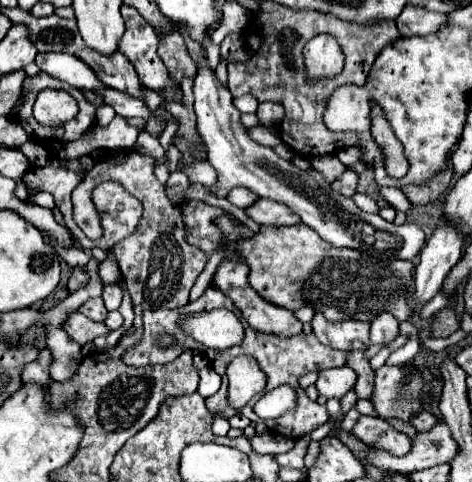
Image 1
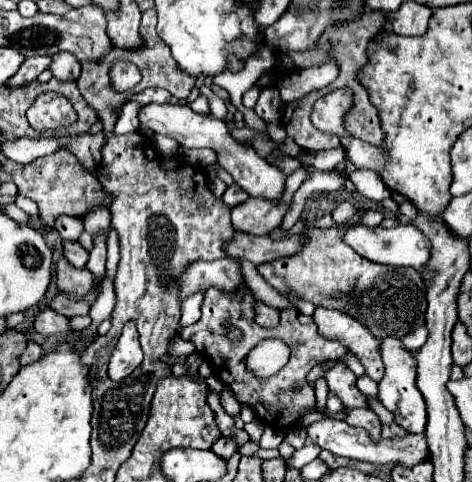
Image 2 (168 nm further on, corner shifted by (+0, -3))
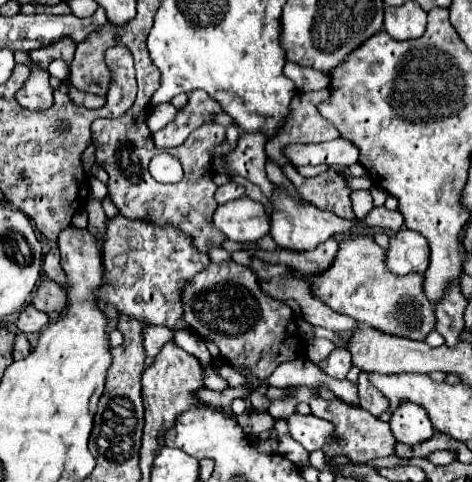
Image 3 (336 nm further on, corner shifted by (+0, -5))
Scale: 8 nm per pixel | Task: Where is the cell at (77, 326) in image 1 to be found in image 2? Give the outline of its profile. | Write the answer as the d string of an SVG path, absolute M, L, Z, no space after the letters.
M44 309L34 317L34 331L40 335L54 335L68 331L68 319L54 313L52 309Z

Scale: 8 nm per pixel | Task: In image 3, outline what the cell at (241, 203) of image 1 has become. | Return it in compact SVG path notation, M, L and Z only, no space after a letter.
M226 183L222 187L218 187L216 191L216 201L222 205L222 203L228 203L228 201L234 201L234 199L240 199L244 197L244 187L236 185L236 183Z

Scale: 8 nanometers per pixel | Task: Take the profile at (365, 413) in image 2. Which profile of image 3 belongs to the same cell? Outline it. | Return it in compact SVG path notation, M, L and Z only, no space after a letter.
M294 387L294 397L288 397L284 401L272 401L268 413L274 417L274 419L282 419L284 415L292 415L296 411L296 405L300 401L306 401L310 403L312 407L312 413L334 423L336 427L336 437L340 439L340 443L330 443L326 447L326 457L332 457L332 455L346 455L350 457L352 461L356 463L366 463L370 459L376 459L376 457L388 457L388 455L394 455L394 435L390 431L390 423L388 421L382 421L378 417L374 417L372 413L366 413L366 409L358 407L358 405L346 405L344 401L340 399L334 399L334 401L324 401L320 395L314 393L314 389L308 389L308 387Z

